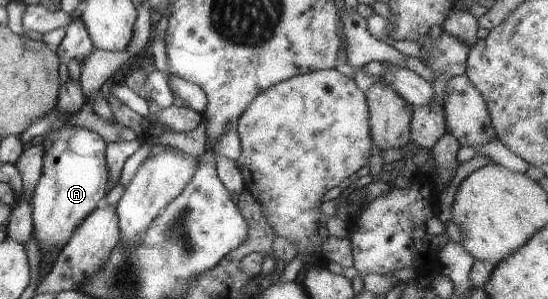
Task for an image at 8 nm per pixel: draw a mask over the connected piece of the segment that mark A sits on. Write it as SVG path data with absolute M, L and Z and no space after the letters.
M54 110L35 120L19 134L22 150L38 135L44 135L41 173L34 185L31 206L31 238L36 240L39 252L51 252L54 260L59 250L70 238L75 226L88 216L106 195L107 166L103 138L90 129L68 127L70 115L58 115Z

